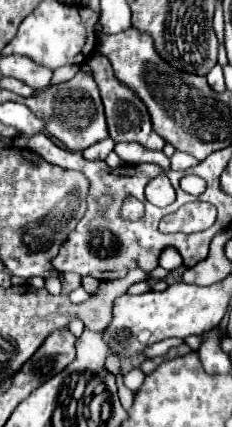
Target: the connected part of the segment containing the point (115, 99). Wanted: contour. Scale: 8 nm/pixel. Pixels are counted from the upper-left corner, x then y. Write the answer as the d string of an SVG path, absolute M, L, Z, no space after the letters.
M92 53L86 63L92 67L94 81L98 83L98 89L102 95L110 137L118 143L120 141L136 141L136 143L144 145L146 149L158 149L160 151L166 141L158 133L154 133L152 123L150 123L150 115L146 113L146 107L142 105L142 101L138 101L138 97L134 97L134 93L130 93L130 89L122 89L122 85L118 85L114 71L110 69L110 61L106 61L106 57L100 53Z

